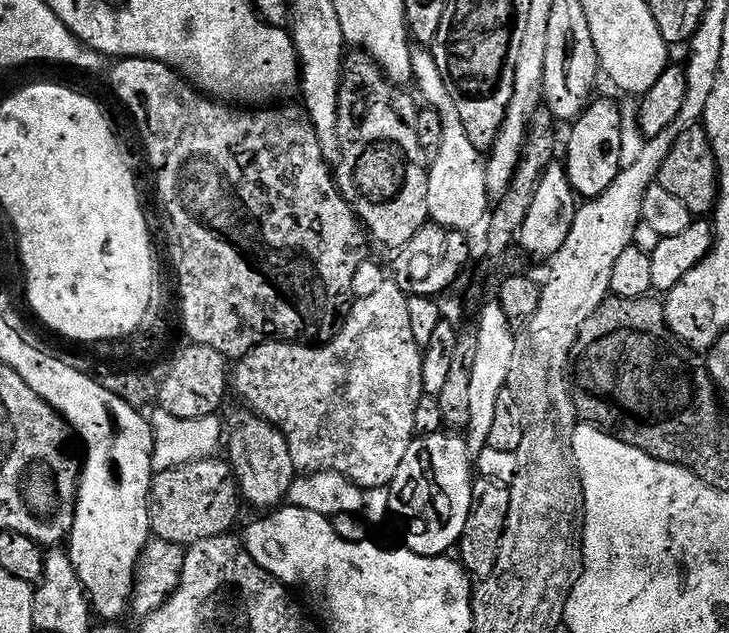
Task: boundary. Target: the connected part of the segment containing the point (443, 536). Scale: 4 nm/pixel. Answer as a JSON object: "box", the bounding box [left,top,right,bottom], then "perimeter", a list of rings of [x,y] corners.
{"box":[388,430,474,556],"perimeter":[[[441,430],[432,436],[413,439],[410,450],[406,450],[406,458],[402,458],[402,466],[398,466],[398,474],[388,488],[388,511],[391,519],[396,519],[396,524],[400,527],[403,547],[423,556],[451,553],[451,548],[453,551],[459,545],[460,537],[466,530],[466,522],[470,518],[473,483],[474,456],[469,452],[468,441],[463,435]]]}

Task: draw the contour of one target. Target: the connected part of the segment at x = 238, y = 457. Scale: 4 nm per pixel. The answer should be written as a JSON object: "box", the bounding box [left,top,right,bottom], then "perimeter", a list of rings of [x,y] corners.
{"box":[226,410,298,510],"perimeter":[[[251,410],[243,411],[230,413],[228,424],[226,420],[226,459],[232,466],[239,495],[254,507],[264,508],[260,510],[272,510],[287,497],[298,470],[290,458],[290,446],[276,425]]]}

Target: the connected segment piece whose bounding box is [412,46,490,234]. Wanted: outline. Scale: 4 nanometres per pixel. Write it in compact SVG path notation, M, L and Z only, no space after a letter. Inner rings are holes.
M427 47L412 48L412 80L420 87L420 92L424 95L423 103L433 108L442 122L442 142L438 146L436 157L430 162L428 168L428 215L431 223L441 224L444 228L452 228L455 232L471 233L471 228L485 223L490 212L490 197L486 190L485 157L474 146L474 142L470 142L462 126L462 118L458 118L458 106L454 106L454 98L450 98L450 90L446 90L446 82L442 82L442 70L438 70L435 55Z

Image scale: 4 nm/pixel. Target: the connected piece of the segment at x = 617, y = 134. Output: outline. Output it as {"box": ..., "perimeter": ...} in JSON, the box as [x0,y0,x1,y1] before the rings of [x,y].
{"box":[566,98,625,201],"perimeter":[[[596,98],[589,104],[587,110],[571,125],[572,133],[568,136],[568,160],[566,159],[566,167],[568,170],[568,182],[576,192],[577,197],[583,198],[585,201],[593,200],[606,190],[610,190],[614,178],[618,178],[622,167],[622,126],[625,119],[625,113],[620,113],[620,108],[614,101]]]}

